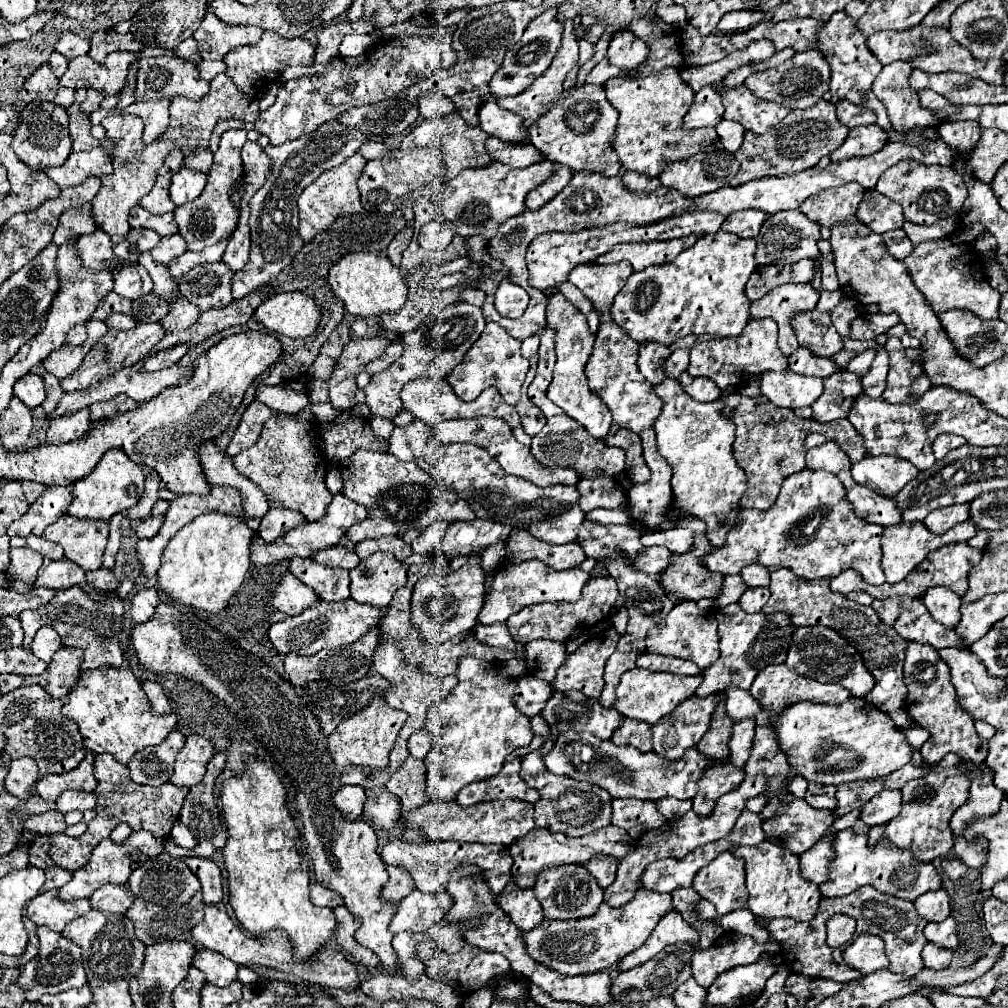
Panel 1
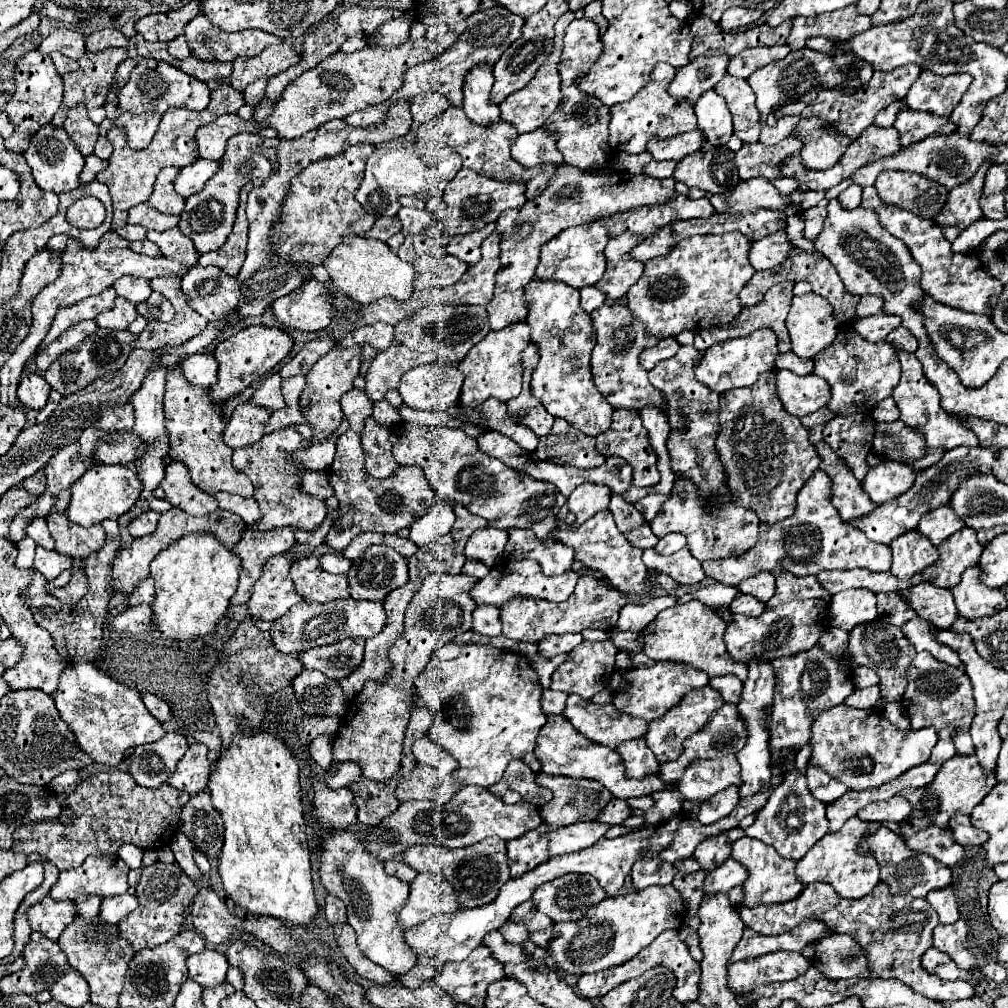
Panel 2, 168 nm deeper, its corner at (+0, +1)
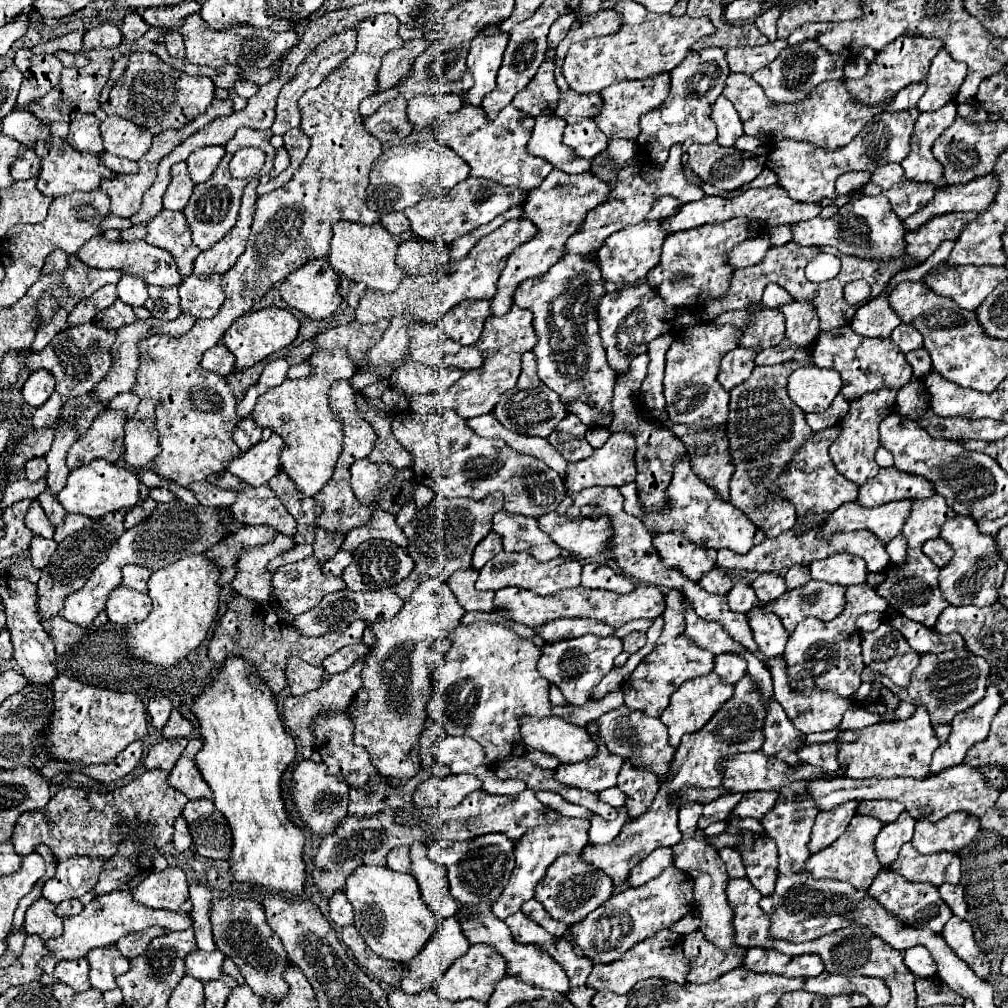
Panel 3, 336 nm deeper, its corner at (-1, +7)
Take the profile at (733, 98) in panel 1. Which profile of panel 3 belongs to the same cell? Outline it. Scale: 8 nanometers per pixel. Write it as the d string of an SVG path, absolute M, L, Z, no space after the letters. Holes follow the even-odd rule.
M730 73L727 76L725 88L723 88L723 96L729 98L735 106L735 110L739 112L745 134L757 136L769 144L781 142L785 138L793 138L799 142L809 142L827 152L847 146L859 134L859 130L875 114L879 114L885 108L885 104L881 104L877 108L867 108L865 104L855 102L849 96L849 92L845 90L843 80L821 82L817 88L813 88L813 92L805 100L801 100L797 104L779 106L779 104L769 102L763 88L757 86L757 82L751 76L745 76L743 73ZM853 126L855 126L855 130L853 130Z

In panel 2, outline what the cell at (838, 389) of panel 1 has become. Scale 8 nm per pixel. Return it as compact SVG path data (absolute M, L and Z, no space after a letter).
M840 326L834 342L816 354L814 374L824 378L832 388L828 408L836 416L844 416L860 410L872 410L876 402L892 396L892 390L900 382L900 362L896 358L896 350L892 350L886 340L870 344L864 342L864 338L860 338L860 334L850 326Z

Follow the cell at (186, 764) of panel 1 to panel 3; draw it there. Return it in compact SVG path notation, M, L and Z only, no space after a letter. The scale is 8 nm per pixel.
M201 738L189 740L185 752L177 760L175 768L169 772L169 780L167 780L169 786L185 792L185 796L189 800L195 800L195 798L211 798L213 796L209 784L203 780L199 768L195 766L195 752L199 752L201 746L203 746L203 740Z

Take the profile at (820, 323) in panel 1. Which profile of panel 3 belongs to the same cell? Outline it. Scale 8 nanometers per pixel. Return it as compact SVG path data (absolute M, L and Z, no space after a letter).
M797 300L793 304L781 306L781 312L787 322L787 338L797 346L811 346L819 336L819 316L809 300Z

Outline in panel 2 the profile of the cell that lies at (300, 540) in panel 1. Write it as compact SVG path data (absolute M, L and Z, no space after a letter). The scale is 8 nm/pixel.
M246 528L242 534L242 540L232 548L232 552L242 560L240 564L240 582L230 598L232 604L246 604L246 600L252 594L252 582L260 578L264 562L274 556L292 550L294 546L294 530L292 528L280 528L280 530L252 530Z

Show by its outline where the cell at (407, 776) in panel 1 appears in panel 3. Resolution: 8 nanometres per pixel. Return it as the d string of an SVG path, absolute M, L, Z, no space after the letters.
M459 774L459 776L445 776L421 782L413 792L413 802L419 806L443 806L453 808L457 806L467 794L479 790L481 782L473 774Z

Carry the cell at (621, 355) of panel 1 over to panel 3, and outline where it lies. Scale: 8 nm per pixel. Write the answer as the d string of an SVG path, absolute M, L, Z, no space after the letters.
M647 284L621 288L603 296L599 304L599 328L601 328L601 338L609 366L615 370L617 376L625 376L625 372L629 372L629 364L633 356L647 352L647 344L651 340L673 328L675 314L677 310L665 308L661 298L655 296L653 288Z

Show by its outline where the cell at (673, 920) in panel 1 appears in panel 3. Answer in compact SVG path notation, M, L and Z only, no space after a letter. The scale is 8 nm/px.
M659 930L651 938L637 944L637 948L631 948L625 952L619 960L611 964L593 964L593 972L587 978L589 988L593 990L611 990L615 994L629 992L639 980L647 980L651 976L673 980L675 984L685 984L689 974L689 960L685 960L685 954L681 950L681 934L675 934L673 930Z

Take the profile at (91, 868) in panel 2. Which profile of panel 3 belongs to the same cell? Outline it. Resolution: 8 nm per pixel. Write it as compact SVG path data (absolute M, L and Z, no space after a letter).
M73 856L59 862L55 878L47 880L43 886L43 896L53 904L79 898L95 888L101 868L105 868L105 860L91 856Z

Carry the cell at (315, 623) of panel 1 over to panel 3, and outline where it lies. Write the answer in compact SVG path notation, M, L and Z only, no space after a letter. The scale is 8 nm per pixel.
M339 590L335 594L327 594L315 608L307 610L305 614L295 616L293 620L293 628L297 628L301 632L301 636L309 638L309 636L325 636L327 632L343 632L353 620L365 620L367 630L365 630L365 644L373 646L375 644L375 636L371 626L375 622L381 620L391 620L397 616L397 612L401 610L403 602L399 596L395 596L393 590L375 590L375 592L353 592L353 590Z

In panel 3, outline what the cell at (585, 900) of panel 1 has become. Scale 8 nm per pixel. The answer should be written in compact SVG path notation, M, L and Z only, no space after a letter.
M565 854L561 858L557 858L547 868L545 880L541 880L541 884L537 884L537 888L535 888L535 900L539 900L543 904L543 908L555 920L561 920L569 926L583 920L589 912L599 908L611 894L613 894L611 878L607 874L603 874L601 870L585 864L577 854Z

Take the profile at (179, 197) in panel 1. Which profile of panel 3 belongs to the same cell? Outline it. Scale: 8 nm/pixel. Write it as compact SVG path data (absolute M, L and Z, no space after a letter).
M205 146L205 148L197 150L197 152L193 152L187 158L189 176L191 176L193 184L201 184L201 182L209 180L209 176L217 168L217 164L221 162L223 154L225 154L223 146Z

